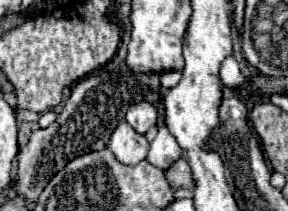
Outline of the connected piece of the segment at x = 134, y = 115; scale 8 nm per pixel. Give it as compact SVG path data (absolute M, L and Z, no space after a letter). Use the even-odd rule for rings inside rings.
M137 103L127 113L127 123L141 135L145 135L157 123L157 109L149 103Z

